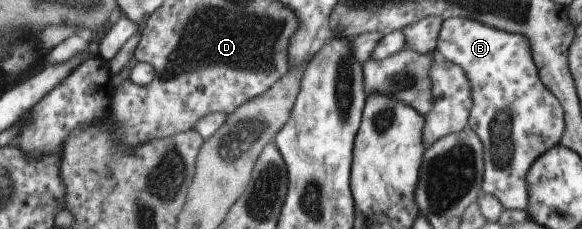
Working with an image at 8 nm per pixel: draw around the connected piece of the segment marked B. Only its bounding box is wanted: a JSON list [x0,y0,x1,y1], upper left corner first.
[436,16,564,210]

